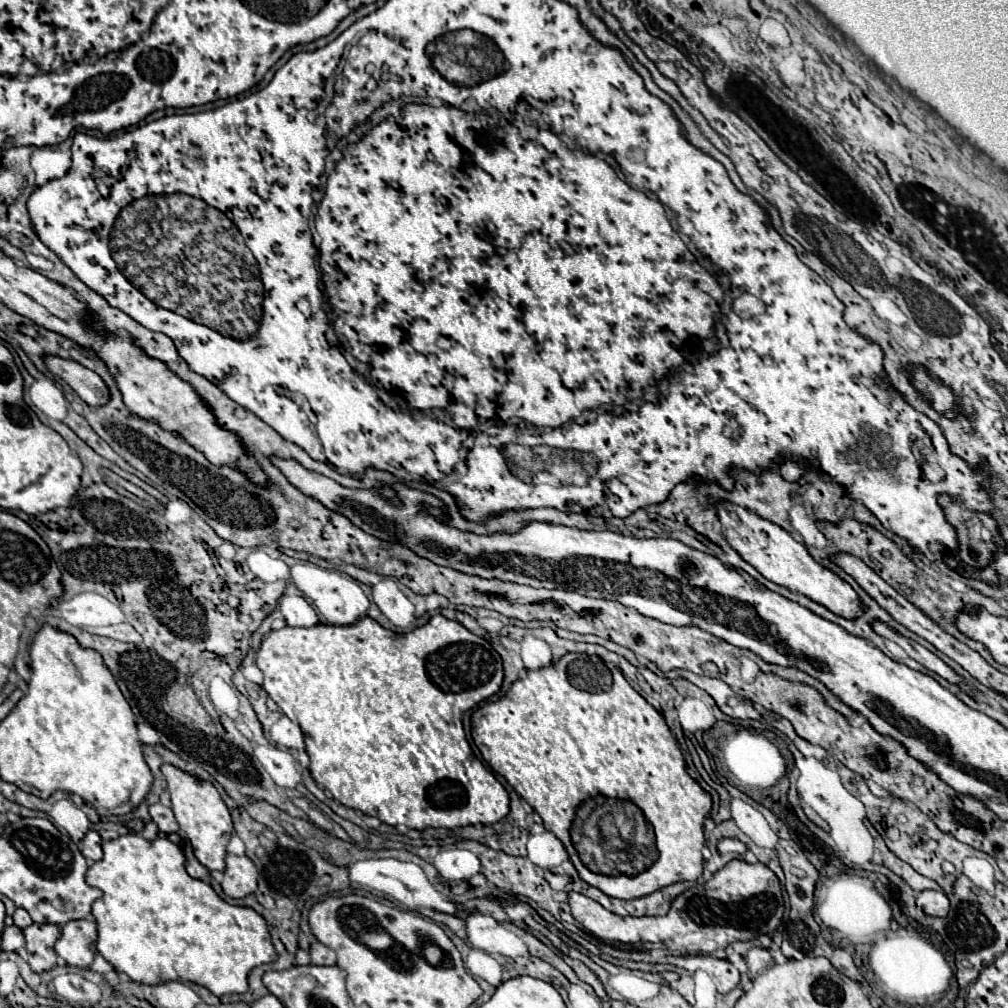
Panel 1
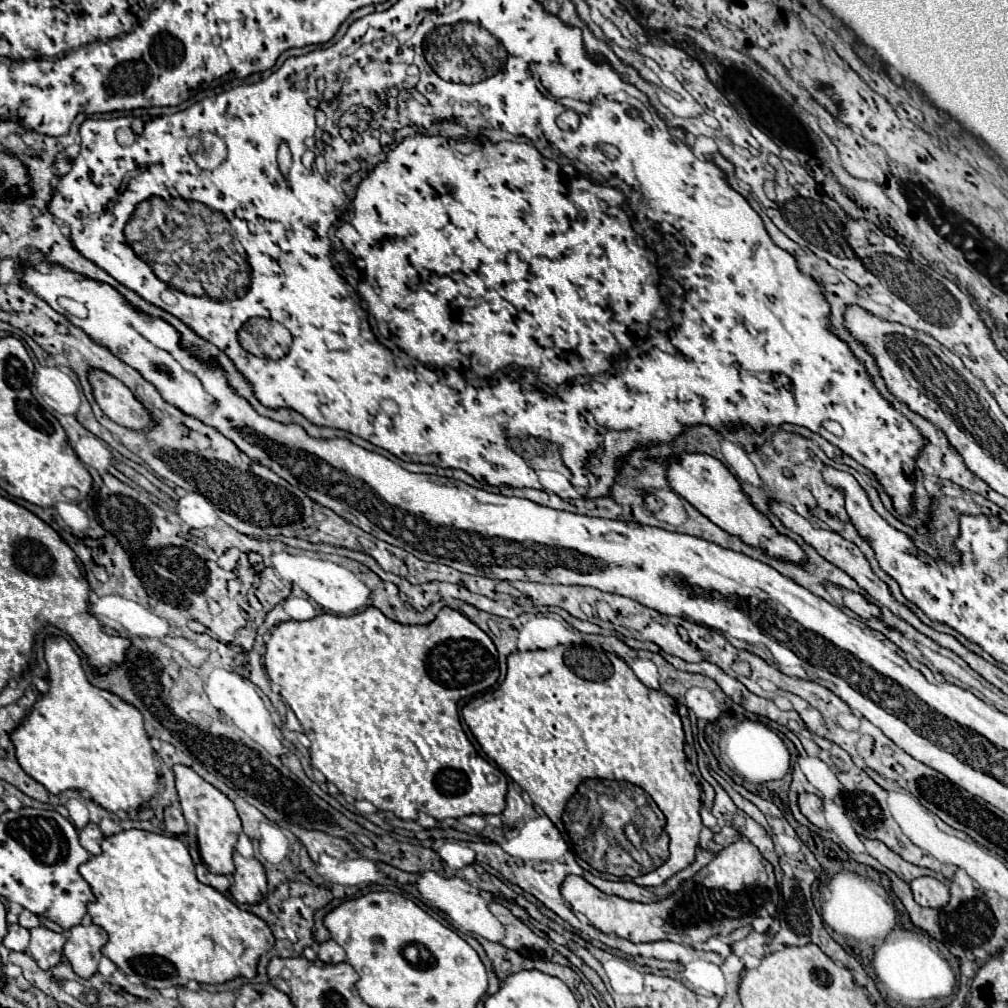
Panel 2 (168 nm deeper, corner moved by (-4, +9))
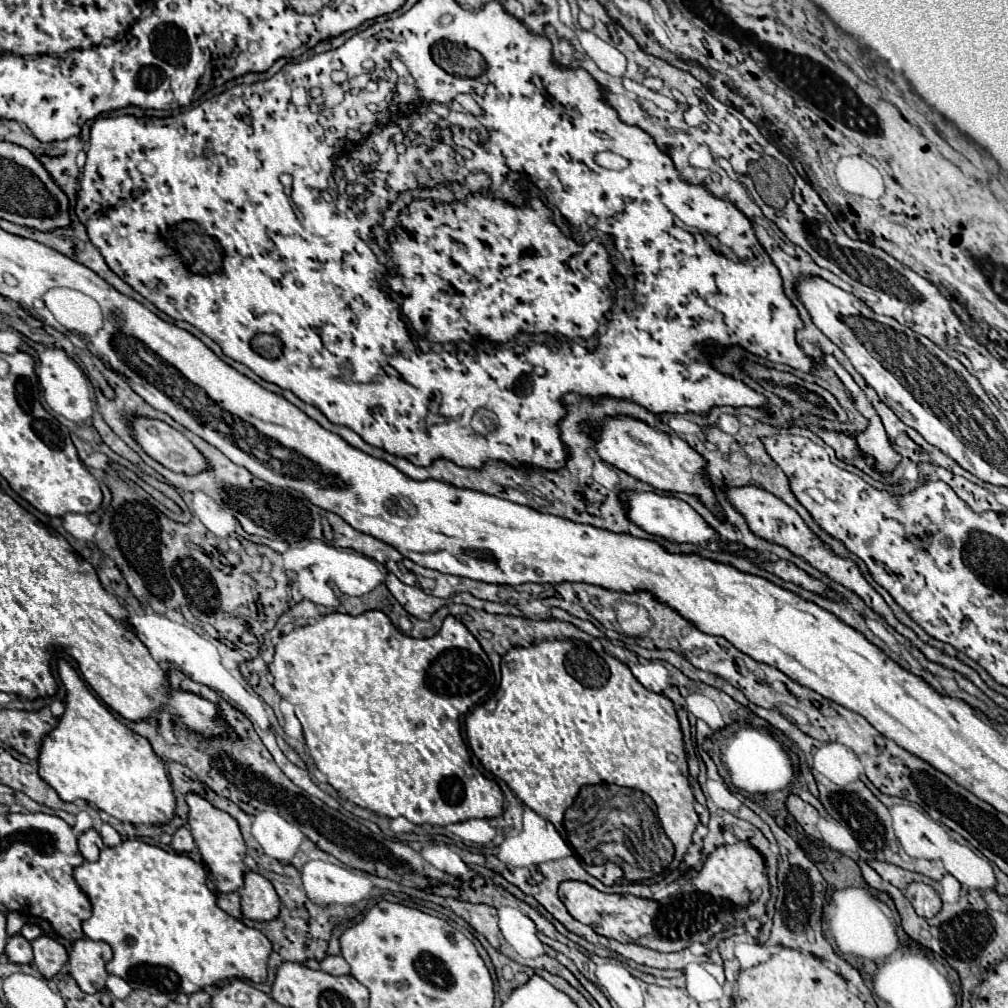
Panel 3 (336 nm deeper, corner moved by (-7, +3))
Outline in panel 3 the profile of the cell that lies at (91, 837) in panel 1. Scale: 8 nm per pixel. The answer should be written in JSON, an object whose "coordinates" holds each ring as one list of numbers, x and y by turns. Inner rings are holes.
{"coordinates":[[90,829,90,831,86,831,86,833,82,833,78,837,78,849,80,849,80,853,82,853,82,857,86,861,98,859,98,853,100,853,102,847,104,845,102,845,102,839,100,839,96,829]]}

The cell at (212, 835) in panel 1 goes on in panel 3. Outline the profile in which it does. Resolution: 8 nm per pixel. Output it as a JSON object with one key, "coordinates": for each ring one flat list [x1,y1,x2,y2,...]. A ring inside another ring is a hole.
{"coordinates":[[196,793,186,795,186,803,190,807,188,825,192,831,192,837,202,853,202,861,208,871,208,879,216,885,220,893,232,893,238,891,244,883,244,855,246,855,246,843,242,839,240,827,234,817,230,817,226,811,216,809,212,803,208,803,204,797]]}

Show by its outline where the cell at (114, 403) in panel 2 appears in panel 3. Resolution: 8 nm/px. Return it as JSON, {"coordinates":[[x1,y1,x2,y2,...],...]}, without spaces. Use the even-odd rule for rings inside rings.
{"coordinates":[[132,419,130,425,134,427,134,437,142,449,164,467,184,475,198,475,208,469,208,459,182,433,164,421]]}

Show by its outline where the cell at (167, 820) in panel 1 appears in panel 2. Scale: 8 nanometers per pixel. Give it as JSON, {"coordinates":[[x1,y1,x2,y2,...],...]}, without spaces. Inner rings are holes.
{"coordinates":[[171,803,169,807,165,807,165,815,163,815,163,823,165,823,165,831,169,835,177,835,177,833,187,833,187,825,181,813,179,803]]}

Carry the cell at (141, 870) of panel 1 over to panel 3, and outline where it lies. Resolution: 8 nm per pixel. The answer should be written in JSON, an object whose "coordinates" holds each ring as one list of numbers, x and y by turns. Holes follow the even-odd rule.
{"coordinates":[[138,839,124,841,118,847,104,847,98,861,84,861,76,867,74,881,92,905,92,917,82,921,84,935,112,947,114,959,106,965,106,971,122,977,132,989,164,993,174,999,178,993,192,995,226,979,248,979,254,983,266,981,272,943,260,931,246,927,218,907,214,893,206,885,206,871,188,855,168,853]]}

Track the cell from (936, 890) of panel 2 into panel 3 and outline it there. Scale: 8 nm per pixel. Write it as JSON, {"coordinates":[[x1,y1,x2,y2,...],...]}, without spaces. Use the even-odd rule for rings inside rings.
{"coordinates":[[910,883,906,887,904,895,912,903,914,911,920,917,926,917,926,919,934,917,940,911,940,907,942,907,942,901,940,901,938,893,930,885,926,885,926,883]]}

